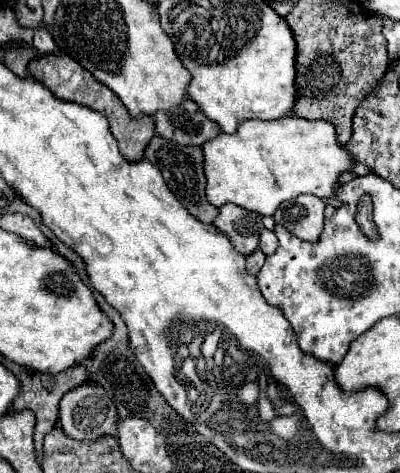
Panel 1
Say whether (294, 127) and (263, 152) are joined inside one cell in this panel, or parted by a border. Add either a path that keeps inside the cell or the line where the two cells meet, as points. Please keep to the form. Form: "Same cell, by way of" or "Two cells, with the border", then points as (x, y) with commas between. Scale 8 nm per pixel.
Same cell, by way of (267, 157)

